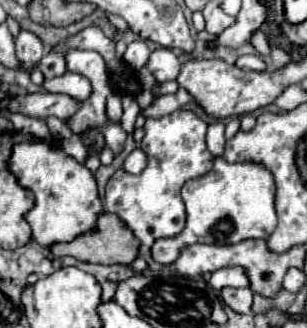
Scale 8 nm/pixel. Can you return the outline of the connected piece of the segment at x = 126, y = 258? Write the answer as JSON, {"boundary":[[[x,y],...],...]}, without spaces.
{"boundary":[[[101,212],[101,216],[97,218],[97,226],[95,230],[89,230],[81,236],[77,236],[71,242],[57,242],[51,248],[51,254],[55,258],[63,258],[63,256],[73,256],[77,260],[83,262],[95,262],[95,264],[131,264],[137,258],[139,252],[139,240],[127,230],[127,226],[119,220],[117,214],[109,214],[109,212]]]}

